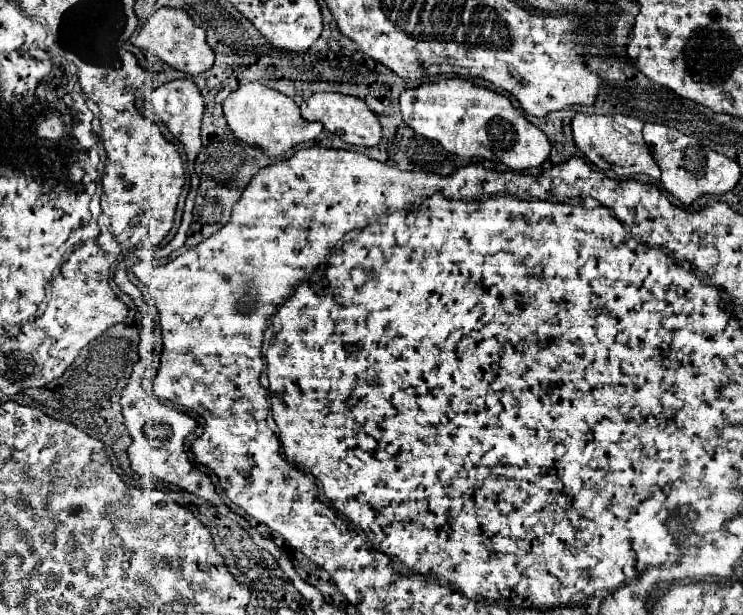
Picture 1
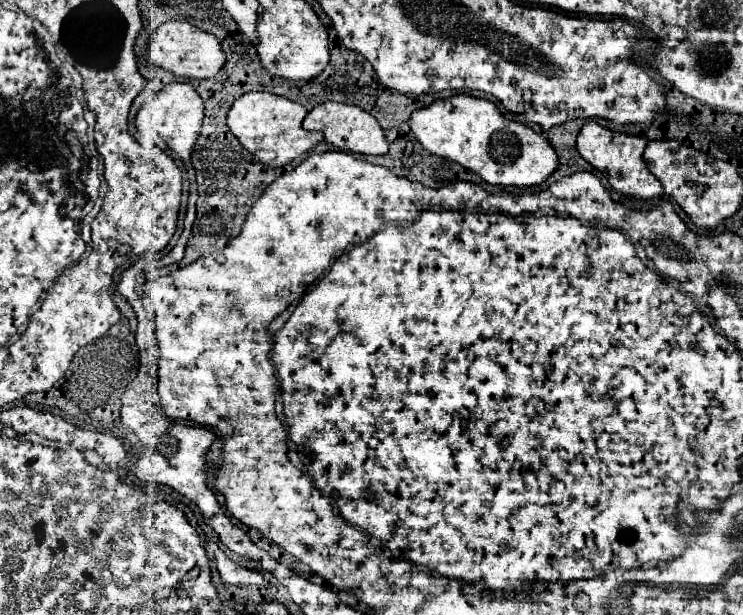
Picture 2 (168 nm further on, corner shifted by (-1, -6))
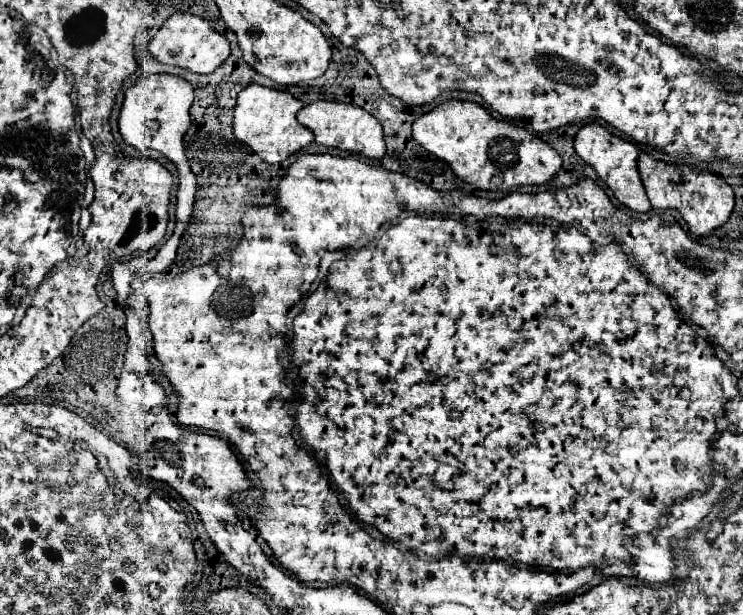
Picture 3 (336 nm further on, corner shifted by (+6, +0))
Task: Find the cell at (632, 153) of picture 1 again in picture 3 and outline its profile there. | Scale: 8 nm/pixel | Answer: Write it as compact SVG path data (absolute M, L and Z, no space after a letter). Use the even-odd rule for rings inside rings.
M585 124L579 128L577 136L575 136L575 152L589 164L595 168L595 172L599 174L599 178L613 190L615 198L625 204L627 208L631 208L633 212L649 212L651 202L647 198L645 186L641 182L639 176L639 168L637 168L637 156L639 156L639 146L635 142L623 140L611 132L607 132L601 124Z

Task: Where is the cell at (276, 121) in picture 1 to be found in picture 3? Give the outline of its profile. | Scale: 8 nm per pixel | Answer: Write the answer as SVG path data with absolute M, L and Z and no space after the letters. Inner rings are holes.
M249 84L245 90L239 92L237 104L233 108L235 138L253 148L253 152L257 152L269 164L283 162L289 154L295 154L313 142L313 132L301 126L295 118L301 108L303 102L287 92L265 88L259 84Z

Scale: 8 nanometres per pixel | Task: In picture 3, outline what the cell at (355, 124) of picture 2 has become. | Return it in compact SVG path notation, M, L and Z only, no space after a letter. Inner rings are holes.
M319 100L301 108L297 112L297 120L299 124L303 124L315 134L317 144L341 148L341 150L361 154L367 158L381 158L385 154L385 140L383 140L383 130L381 130L379 120L355 104Z

